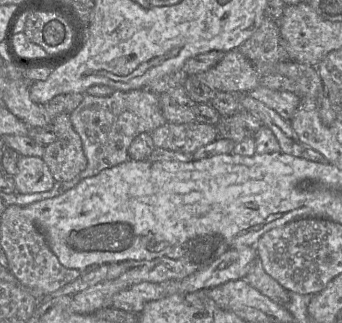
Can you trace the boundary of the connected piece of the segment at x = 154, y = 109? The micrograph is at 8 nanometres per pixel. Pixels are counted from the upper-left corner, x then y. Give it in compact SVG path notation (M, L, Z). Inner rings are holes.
M115 90L106 97L97 97L85 93L83 101L70 114L74 130L82 140L87 167L78 176L76 182L99 174L102 170L114 167L129 160L128 148L141 133L152 133L167 123L160 105L159 95L147 90Z

